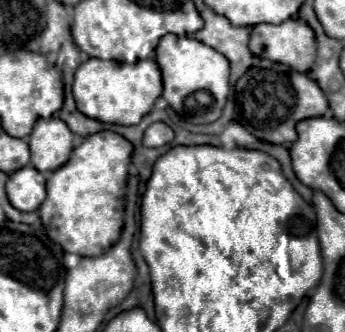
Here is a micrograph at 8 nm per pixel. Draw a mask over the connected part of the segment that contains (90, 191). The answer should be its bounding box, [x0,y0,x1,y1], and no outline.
[38,131,132,257]

